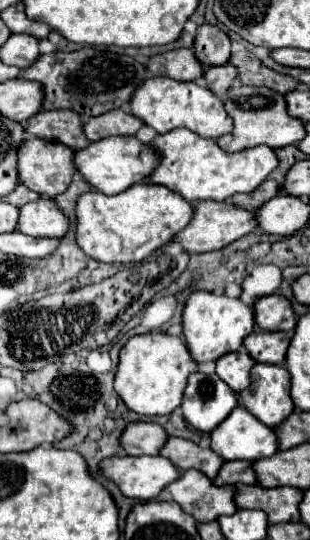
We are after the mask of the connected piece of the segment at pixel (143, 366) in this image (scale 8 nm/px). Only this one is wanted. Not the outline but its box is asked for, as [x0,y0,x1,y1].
[114,332,198,414]

